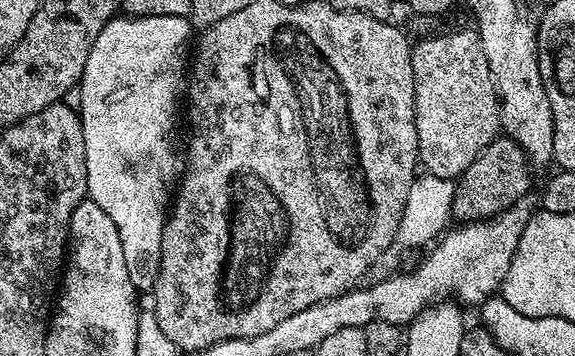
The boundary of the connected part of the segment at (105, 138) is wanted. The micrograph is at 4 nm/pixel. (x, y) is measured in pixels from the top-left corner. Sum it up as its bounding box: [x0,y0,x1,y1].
[77,17,193,292]

